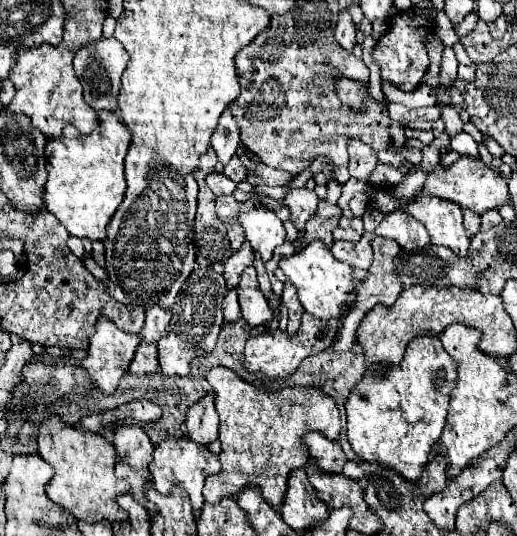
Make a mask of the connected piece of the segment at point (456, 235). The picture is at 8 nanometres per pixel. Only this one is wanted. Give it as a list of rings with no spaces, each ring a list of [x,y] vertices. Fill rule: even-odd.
[[[421,197],[407,205],[407,213],[427,227],[433,245],[449,247],[457,257],[467,255],[469,237],[463,227],[463,213],[459,205],[439,201],[439,197]]]

